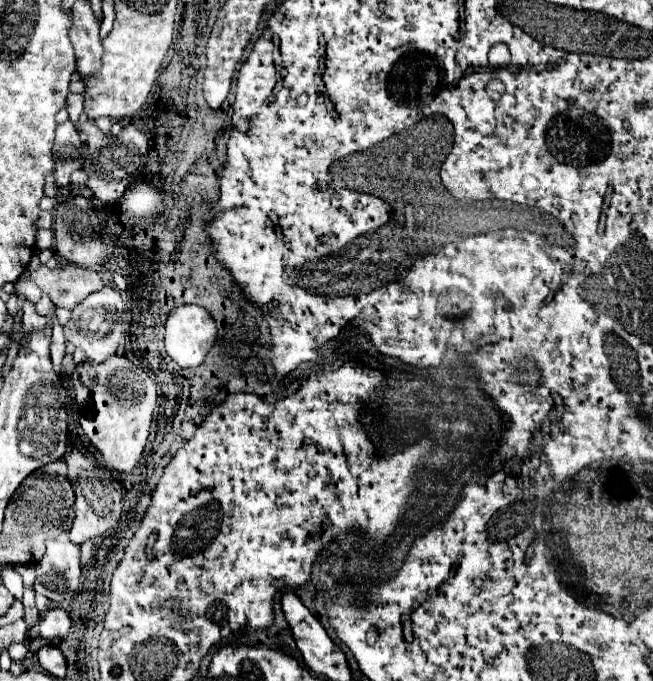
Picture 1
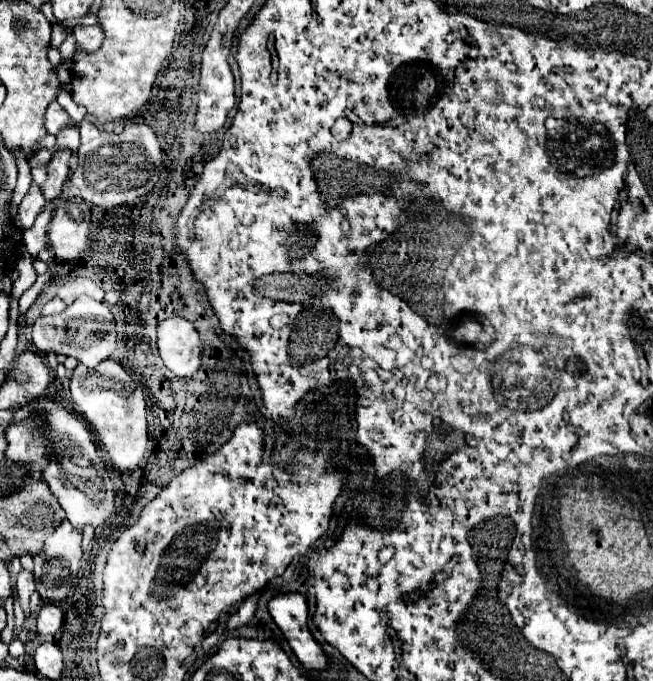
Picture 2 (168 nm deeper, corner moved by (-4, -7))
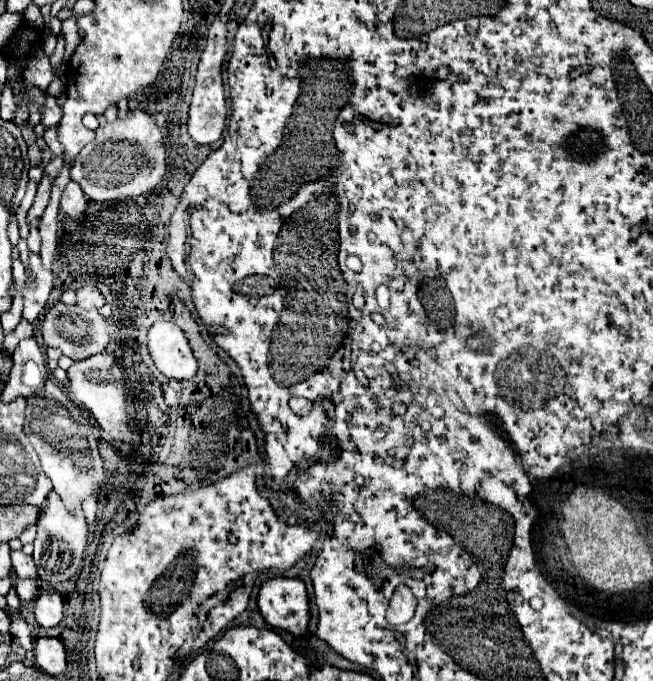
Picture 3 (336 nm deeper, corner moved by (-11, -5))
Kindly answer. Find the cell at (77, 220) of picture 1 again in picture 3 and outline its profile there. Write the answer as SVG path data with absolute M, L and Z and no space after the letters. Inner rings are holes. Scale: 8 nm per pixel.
M70 181L62 193L60 199L60 209L70 217L72 223L80 221L80 217L86 213L88 207L88 199L84 195L84 191L80 189L80 185L76 185L74 181Z

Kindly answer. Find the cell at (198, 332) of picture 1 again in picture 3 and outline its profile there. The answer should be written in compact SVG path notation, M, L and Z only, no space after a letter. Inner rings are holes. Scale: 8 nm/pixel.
M160 321L152 325L148 331L148 349L154 365L168 377L190 379L198 371L198 361L188 337L176 323Z

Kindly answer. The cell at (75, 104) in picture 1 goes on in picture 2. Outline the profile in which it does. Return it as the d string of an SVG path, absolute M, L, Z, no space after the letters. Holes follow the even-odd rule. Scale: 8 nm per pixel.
M57 101L49 103L47 113L45 113L45 129L47 129L47 133L57 135L57 131L61 131L61 129L63 129L65 125L69 125L69 123L71 123L71 119L69 119L69 115L65 113L65 109L63 109Z

